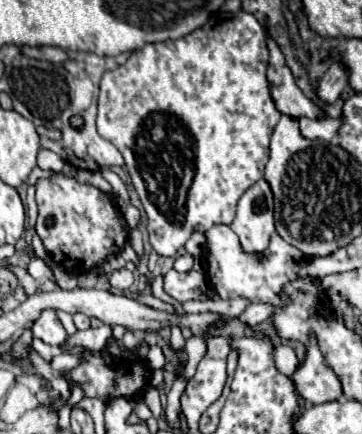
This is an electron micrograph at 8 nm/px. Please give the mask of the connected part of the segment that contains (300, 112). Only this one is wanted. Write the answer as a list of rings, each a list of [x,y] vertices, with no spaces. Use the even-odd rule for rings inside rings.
[[[270,38],[270,64],[268,64],[268,82],[272,86],[272,98],[276,102],[276,108],[292,118],[324,118],[324,112],[320,106],[316,106],[310,98],[302,94],[302,90],[296,86],[294,76],[290,68],[286,66],[284,54],[280,52],[278,44]]]

